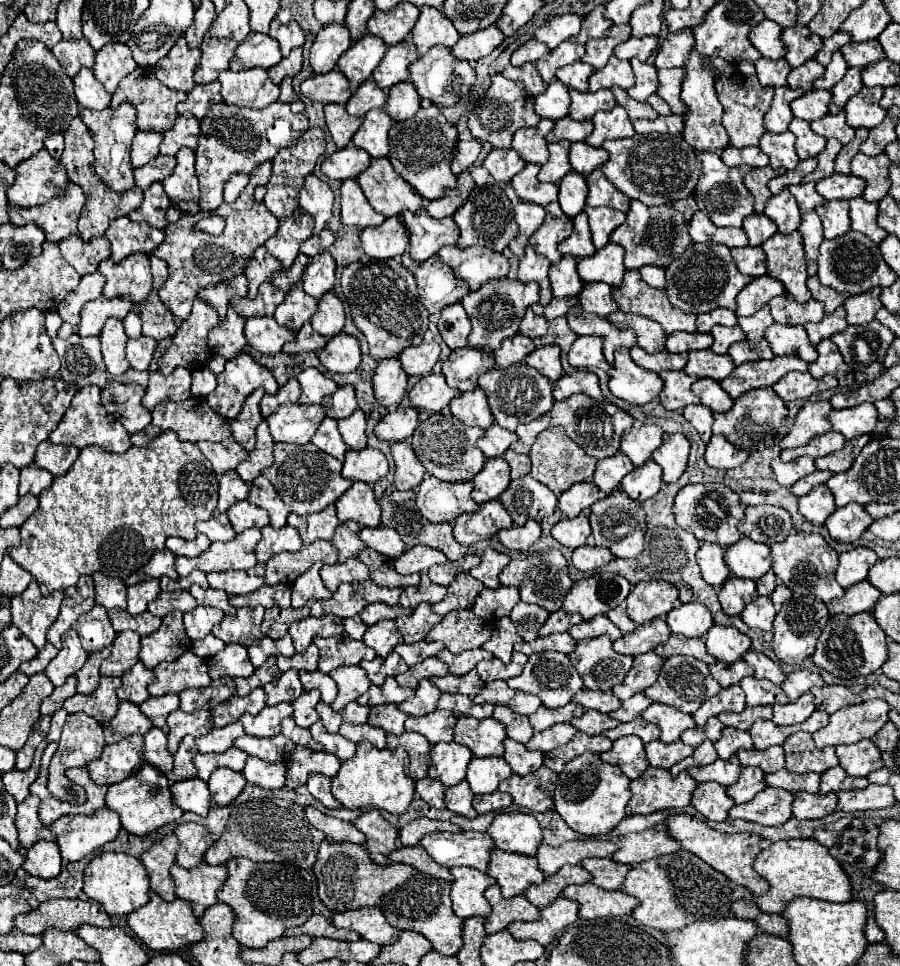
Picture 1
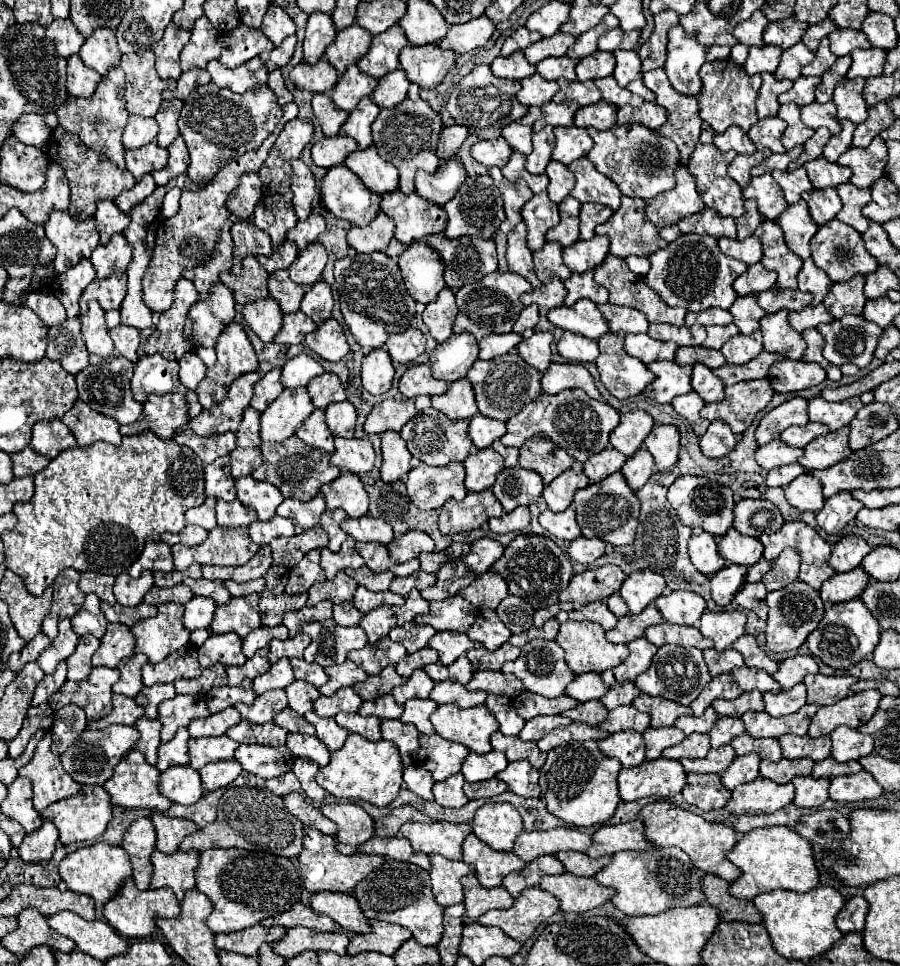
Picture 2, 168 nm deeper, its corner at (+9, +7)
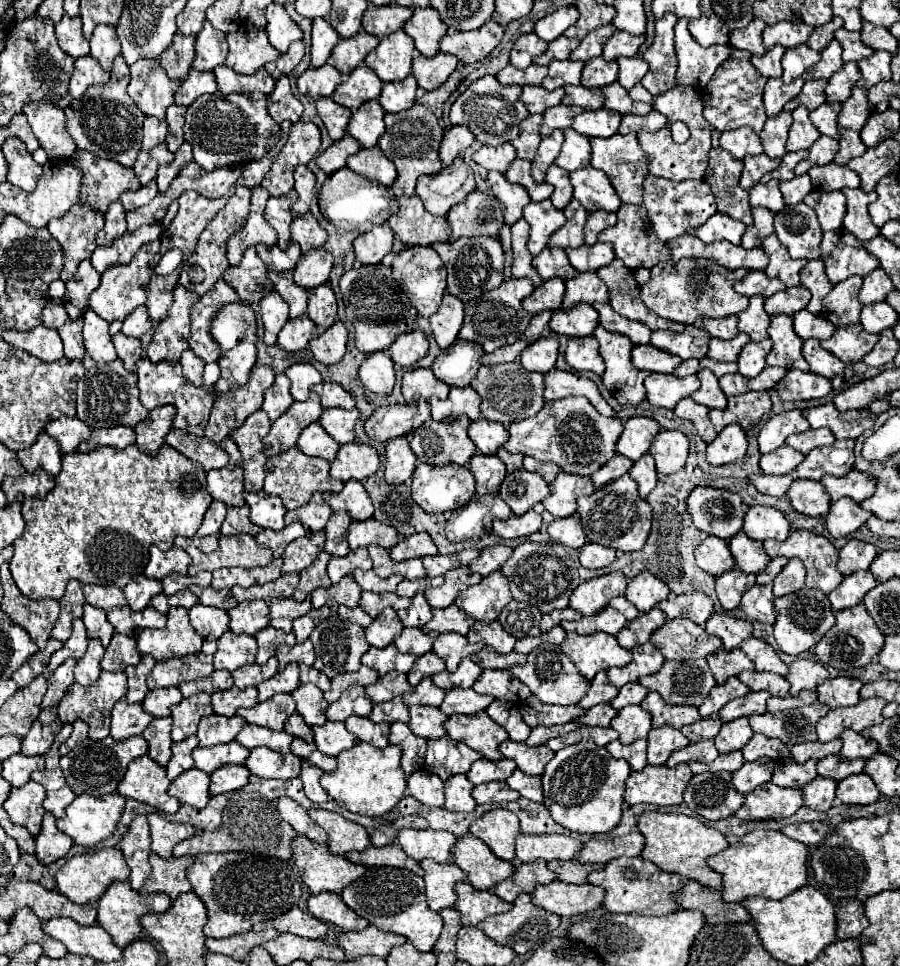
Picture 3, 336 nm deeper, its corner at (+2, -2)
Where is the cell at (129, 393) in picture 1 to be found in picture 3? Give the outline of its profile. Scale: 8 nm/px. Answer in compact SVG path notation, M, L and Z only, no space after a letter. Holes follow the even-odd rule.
M120 360L110 364L96 364L86 370L76 388L76 416L86 422L90 428L112 428L112 426L130 426L148 418L148 410L138 400L136 374L128 372Z

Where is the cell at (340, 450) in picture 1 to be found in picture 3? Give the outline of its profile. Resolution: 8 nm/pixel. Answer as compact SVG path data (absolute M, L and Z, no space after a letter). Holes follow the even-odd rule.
M314 422L302 430L302 434L298 438L298 448L306 456L318 456L318 458L332 462L336 458L340 444L336 440L332 440L318 422Z

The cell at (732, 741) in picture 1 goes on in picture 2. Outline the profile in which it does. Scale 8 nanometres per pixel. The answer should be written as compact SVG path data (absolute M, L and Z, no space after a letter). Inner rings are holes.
M719 717L717 723L713 725L713 729L709 731L711 735L711 747L719 749L721 745L731 743L733 737L745 733L745 725L741 719L733 719L733 717Z

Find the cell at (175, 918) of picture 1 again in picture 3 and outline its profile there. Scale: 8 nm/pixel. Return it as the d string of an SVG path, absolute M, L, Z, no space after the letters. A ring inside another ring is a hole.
M116 882L106 888L106 892L98 900L98 916L96 922L112 936L112 942L120 948L130 944L132 940L138 938L140 930L140 916L146 912L166 912L170 908L170 896L164 896L162 892L152 892L152 894L140 894L130 888L128 882Z

